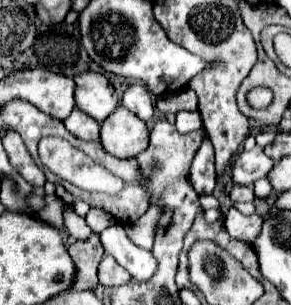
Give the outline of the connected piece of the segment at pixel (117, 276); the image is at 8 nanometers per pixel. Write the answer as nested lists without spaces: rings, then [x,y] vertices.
[[[103,257],[101,265],[99,265],[99,283],[101,283],[103,287],[123,285],[123,283],[127,283],[129,279],[131,279],[129,273],[127,273],[123,267],[119,267],[113,257]]]

